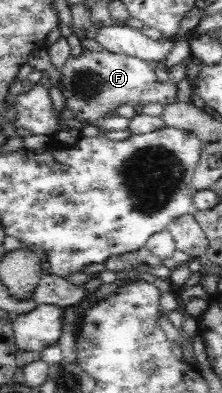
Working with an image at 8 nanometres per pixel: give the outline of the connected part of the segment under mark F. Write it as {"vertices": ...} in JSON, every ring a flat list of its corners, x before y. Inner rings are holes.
{"vertices":[[84,50,79,57,70,55,60,73,62,82,57,90,65,97,64,111,74,110,74,116,82,122,97,123,121,105,160,103,165,106,178,101,177,87,170,81,158,83,155,71,148,62,107,50]]}

